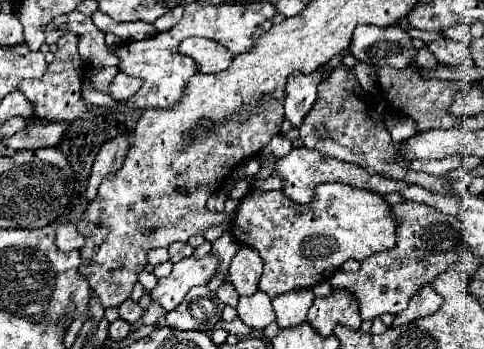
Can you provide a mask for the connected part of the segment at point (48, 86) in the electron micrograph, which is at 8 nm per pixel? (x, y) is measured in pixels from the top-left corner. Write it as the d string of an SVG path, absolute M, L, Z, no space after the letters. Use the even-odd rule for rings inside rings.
M66 33L58 41L58 49L54 53L54 61L48 63L46 73L40 79L24 79L18 85L18 91L32 103L34 119L40 119L44 123L54 121L74 121L84 117L90 107L82 99L82 79L84 79L84 61L78 53L78 35Z

